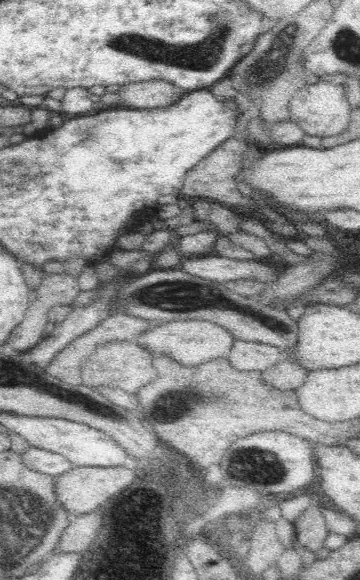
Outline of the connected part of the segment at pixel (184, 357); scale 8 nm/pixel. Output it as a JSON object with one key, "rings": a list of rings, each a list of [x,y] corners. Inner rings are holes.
{"rings":[[[178,320],[159,323],[133,338],[133,342],[155,355],[166,355],[174,358],[184,366],[198,366],[202,362],[226,356],[236,338],[226,328],[207,320]],[[160,352],[160,354],[158,354]]]}

